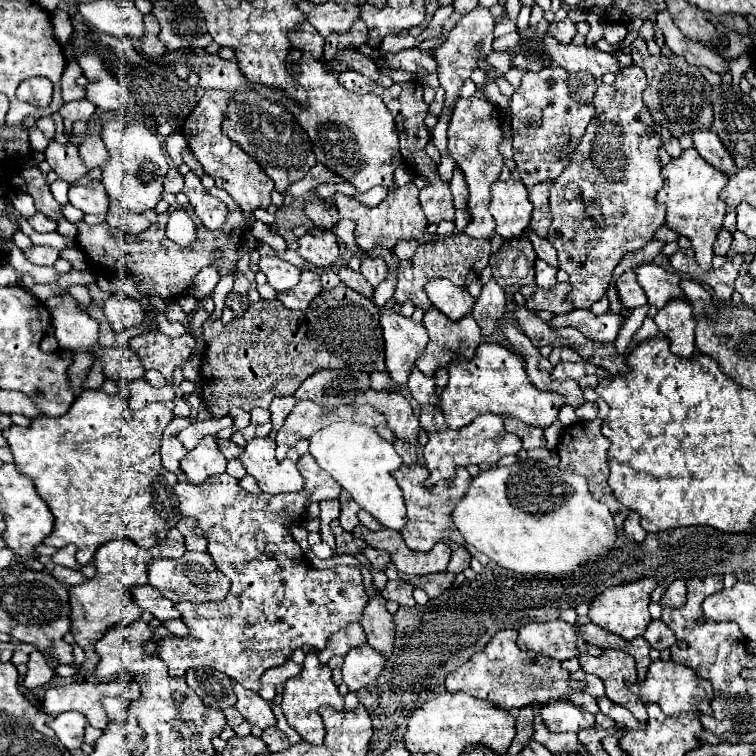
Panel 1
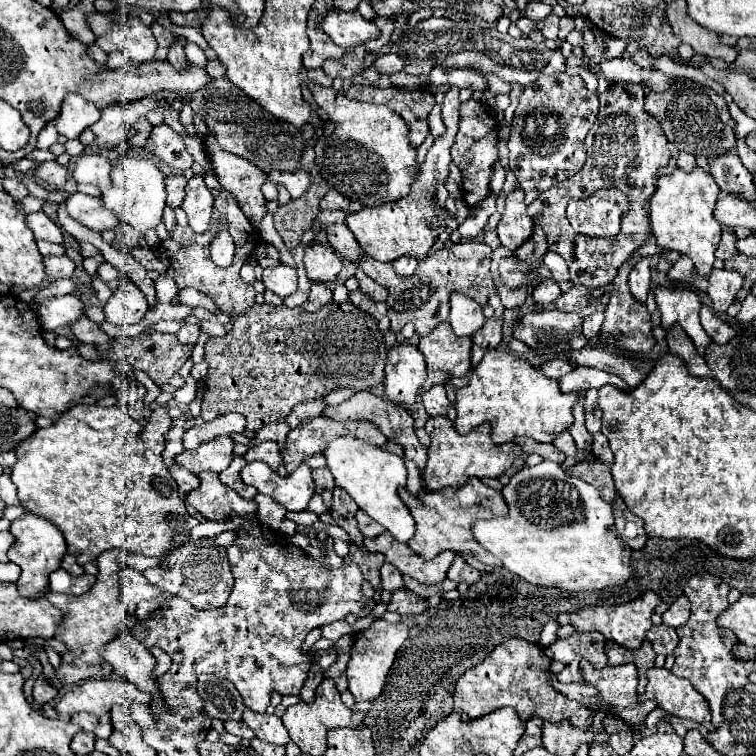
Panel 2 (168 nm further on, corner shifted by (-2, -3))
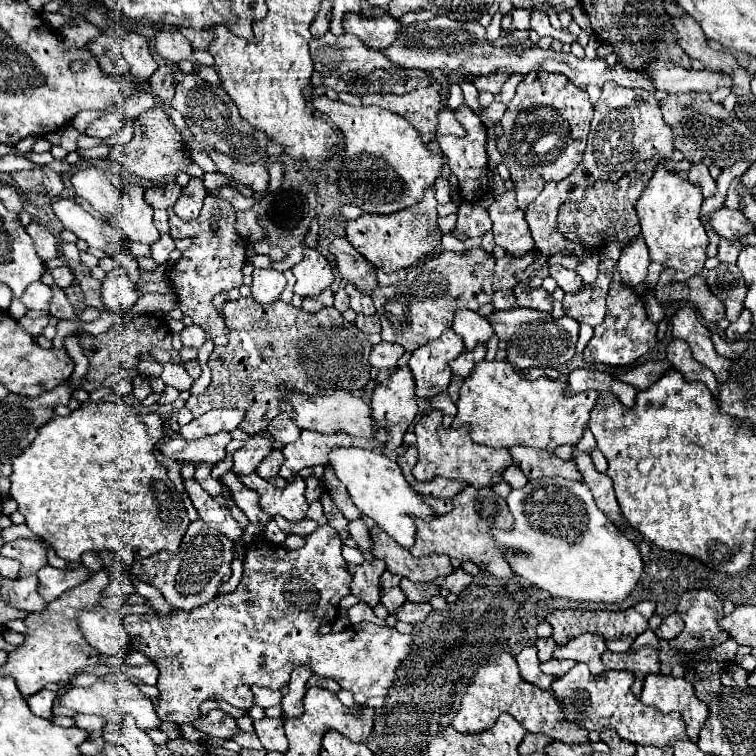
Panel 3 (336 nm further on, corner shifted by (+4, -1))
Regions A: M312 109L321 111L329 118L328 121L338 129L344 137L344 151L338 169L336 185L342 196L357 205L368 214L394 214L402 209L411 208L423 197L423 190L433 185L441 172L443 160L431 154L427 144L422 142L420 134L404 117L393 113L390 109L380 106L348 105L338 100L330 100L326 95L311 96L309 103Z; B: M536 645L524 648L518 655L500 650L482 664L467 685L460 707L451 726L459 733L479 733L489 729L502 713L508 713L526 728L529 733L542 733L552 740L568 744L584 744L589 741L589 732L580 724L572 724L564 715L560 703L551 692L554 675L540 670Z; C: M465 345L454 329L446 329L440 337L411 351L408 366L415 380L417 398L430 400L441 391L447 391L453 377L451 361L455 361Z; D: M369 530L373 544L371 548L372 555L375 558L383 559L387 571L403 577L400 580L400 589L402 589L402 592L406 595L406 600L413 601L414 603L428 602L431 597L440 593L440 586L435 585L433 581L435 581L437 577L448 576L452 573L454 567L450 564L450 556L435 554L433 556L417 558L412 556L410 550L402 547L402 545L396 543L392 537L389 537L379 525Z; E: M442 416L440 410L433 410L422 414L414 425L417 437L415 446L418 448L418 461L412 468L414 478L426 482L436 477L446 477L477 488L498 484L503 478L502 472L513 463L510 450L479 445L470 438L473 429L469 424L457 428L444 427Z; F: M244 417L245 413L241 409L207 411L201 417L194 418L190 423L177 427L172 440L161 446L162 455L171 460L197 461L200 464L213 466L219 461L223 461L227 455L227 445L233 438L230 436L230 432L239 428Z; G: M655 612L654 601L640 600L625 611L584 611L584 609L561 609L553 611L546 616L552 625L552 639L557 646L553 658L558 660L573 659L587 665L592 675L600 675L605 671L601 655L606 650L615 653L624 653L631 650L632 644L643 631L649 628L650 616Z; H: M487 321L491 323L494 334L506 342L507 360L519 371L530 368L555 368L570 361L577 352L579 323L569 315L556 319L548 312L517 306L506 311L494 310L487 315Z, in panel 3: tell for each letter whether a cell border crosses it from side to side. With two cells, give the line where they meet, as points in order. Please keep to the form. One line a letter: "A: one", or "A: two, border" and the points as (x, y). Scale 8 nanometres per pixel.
A: one
B: two, border (515, 656), (518, 672), (525, 680), (536, 684), (540, 688), (550, 690)
C: one
D: two, border (403, 578), (409, 578), (412, 581), (432, 582)
E: one
F: two, border (176, 432), (185, 440), (193, 440), (220, 430), (229, 432)
G: two, border (557, 645), (563, 644), (570, 638), (586, 631), (600, 634), (604, 638), (607, 649)
H: one

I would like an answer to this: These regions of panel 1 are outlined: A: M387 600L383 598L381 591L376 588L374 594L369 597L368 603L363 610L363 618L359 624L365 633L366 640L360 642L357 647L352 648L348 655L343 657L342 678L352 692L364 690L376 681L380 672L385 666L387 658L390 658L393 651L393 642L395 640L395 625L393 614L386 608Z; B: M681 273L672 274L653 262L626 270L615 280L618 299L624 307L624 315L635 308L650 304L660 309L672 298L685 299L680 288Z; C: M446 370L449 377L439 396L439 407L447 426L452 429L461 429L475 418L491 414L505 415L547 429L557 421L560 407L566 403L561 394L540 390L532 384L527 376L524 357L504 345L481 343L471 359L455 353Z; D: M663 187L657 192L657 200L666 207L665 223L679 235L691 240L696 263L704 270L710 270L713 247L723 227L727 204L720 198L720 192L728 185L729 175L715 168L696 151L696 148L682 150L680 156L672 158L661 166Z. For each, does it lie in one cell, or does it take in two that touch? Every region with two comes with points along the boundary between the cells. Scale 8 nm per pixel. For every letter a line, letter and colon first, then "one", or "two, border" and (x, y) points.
A: two, border (364, 641), (375, 649), (386, 659)
B: two, border (633, 269), (636, 279), (649, 303)
C: one
D: one

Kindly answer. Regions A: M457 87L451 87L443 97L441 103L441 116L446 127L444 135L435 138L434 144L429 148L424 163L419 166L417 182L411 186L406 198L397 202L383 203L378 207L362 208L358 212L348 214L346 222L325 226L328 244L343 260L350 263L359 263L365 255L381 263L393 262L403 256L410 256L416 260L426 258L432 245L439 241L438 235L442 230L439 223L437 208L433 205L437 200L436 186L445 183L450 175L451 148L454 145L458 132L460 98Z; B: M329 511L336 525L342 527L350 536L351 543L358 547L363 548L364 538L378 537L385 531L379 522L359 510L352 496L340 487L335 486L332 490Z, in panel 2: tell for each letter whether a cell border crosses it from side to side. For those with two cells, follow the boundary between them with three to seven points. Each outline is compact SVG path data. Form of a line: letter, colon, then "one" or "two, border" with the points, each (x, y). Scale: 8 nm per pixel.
A: two, border (346, 224), (355, 239), (365, 254)
B: two, border (359, 510), (354, 518), (358, 530), (365, 537)

